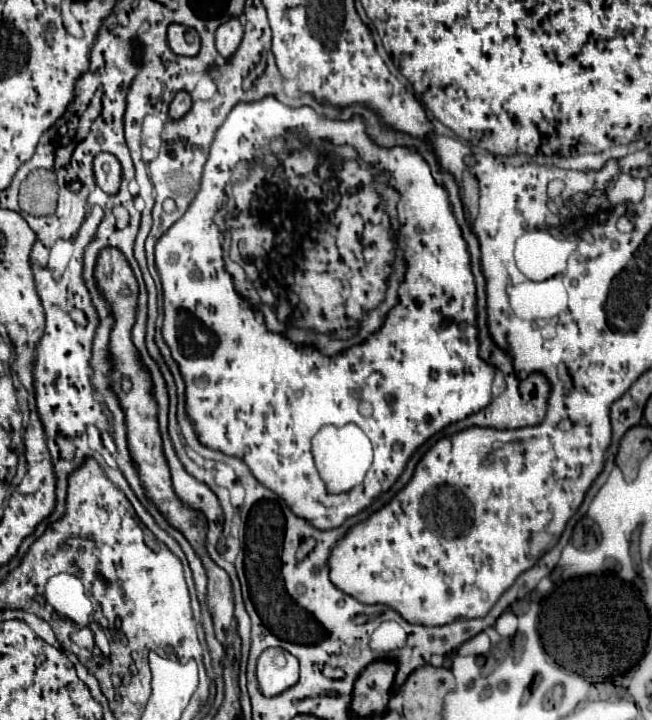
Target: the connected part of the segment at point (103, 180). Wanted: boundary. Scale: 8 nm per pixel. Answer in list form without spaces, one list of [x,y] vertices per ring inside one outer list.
[[[101,152],[93,160],[93,174],[95,174],[95,184],[105,192],[105,194],[115,194],[121,184],[121,164],[115,156],[109,152]]]

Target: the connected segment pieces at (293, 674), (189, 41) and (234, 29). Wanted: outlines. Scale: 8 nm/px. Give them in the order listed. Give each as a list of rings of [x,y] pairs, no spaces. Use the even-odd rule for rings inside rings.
[[[270,647],[259,656],[257,662],[257,682],[263,696],[277,696],[287,688],[295,686],[299,680],[299,662],[295,656],[282,648]],[[278,654],[285,654],[286,664],[279,667],[275,664]]]
[[[169,24],[167,38],[169,38],[169,46],[175,54],[195,56],[199,52],[201,38],[193,28],[187,28],[183,24]]]
[[[229,18],[227,22],[223,22],[217,32],[215,32],[215,44],[217,44],[217,52],[227,60],[241,44],[243,40],[243,26],[239,22],[239,18]]]

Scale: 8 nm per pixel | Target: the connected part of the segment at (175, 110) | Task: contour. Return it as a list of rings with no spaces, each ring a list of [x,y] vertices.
[[[177,92],[171,106],[169,106],[169,116],[171,118],[179,118],[185,116],[191,110],[191,94],[189,92]]]

